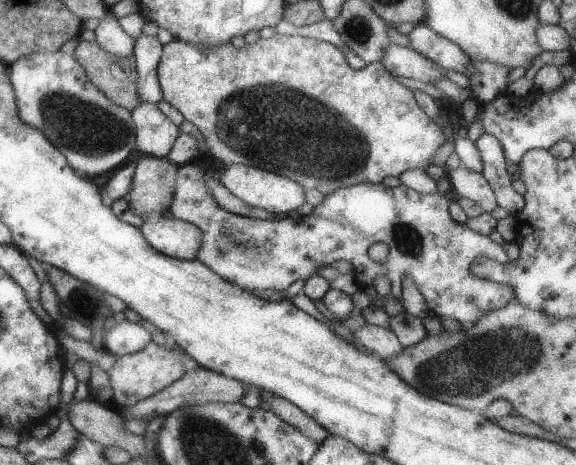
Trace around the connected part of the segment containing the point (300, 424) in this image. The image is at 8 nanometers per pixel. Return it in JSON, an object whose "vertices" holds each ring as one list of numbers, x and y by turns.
{"vertices":[[261,390,260,399,266,404,267,409,274,412,294,429,301,431,301,434,313,439,317,444,323,442,329,435,321,425,317,424,313,418,305,414,300,408,297,408,292,402]]}

